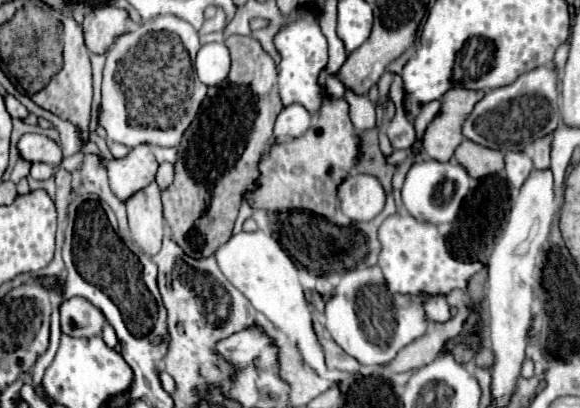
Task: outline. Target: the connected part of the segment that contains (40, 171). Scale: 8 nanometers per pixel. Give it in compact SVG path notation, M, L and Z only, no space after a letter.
M33 163L31 165L31 177L37 181L43 181L47 177L53 175L53 167L51 165L43 165L43 163Z

